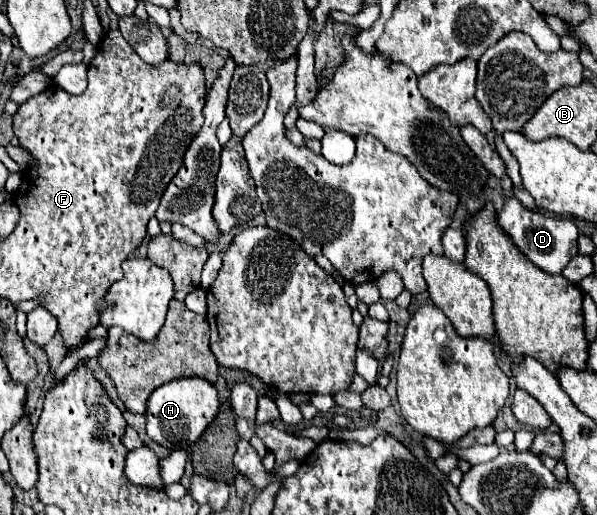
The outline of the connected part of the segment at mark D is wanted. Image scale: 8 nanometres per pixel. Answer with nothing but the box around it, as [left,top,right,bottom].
[497,195,577,275]

